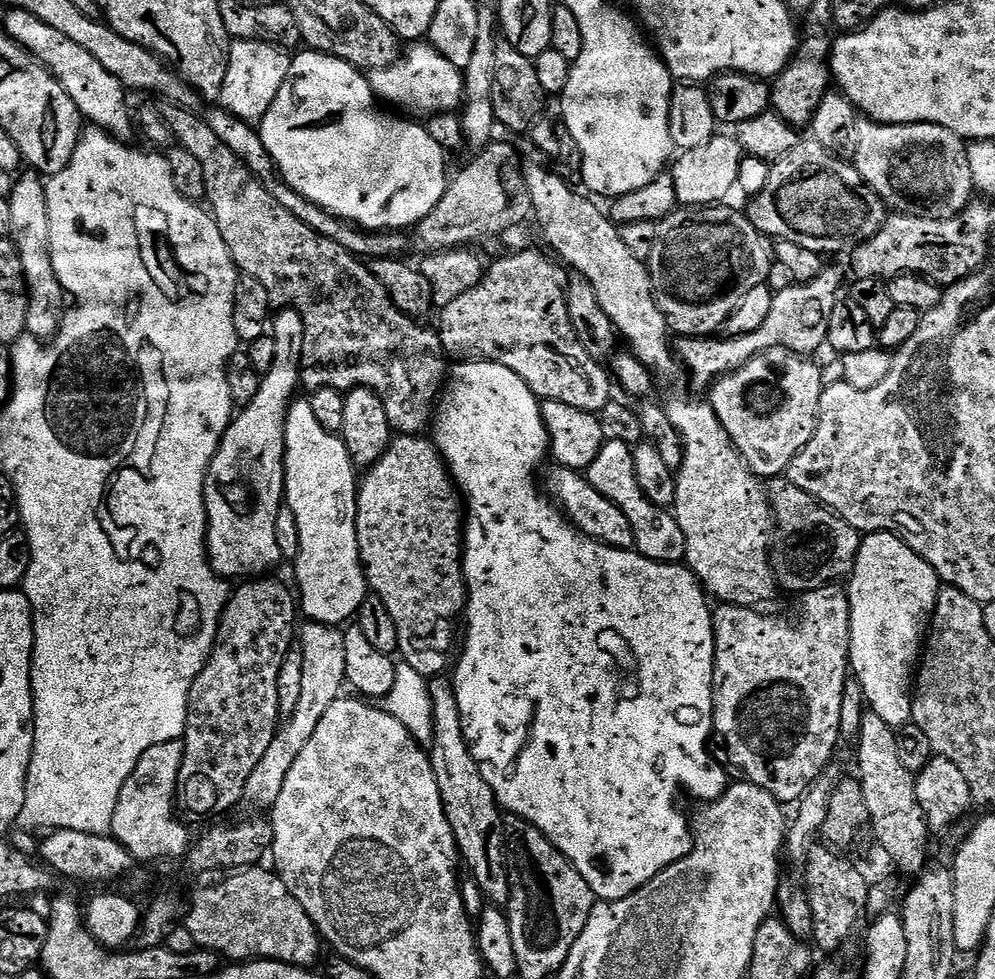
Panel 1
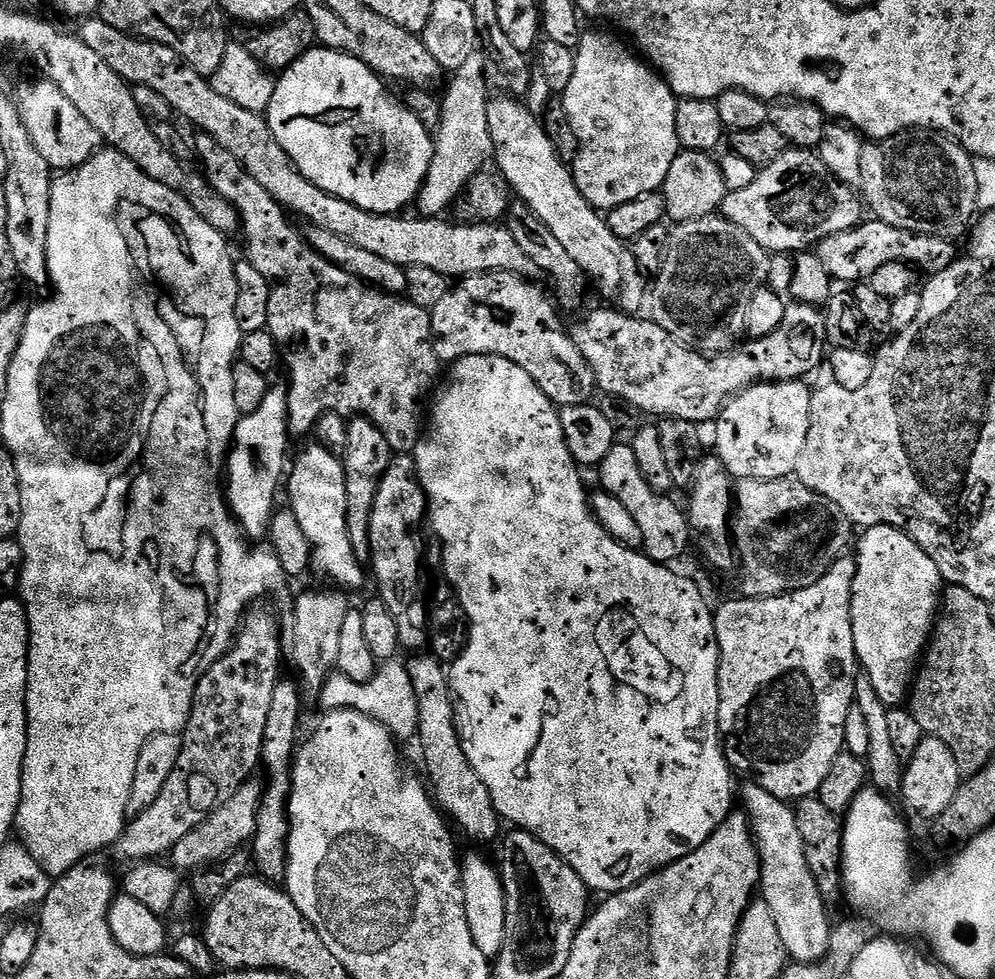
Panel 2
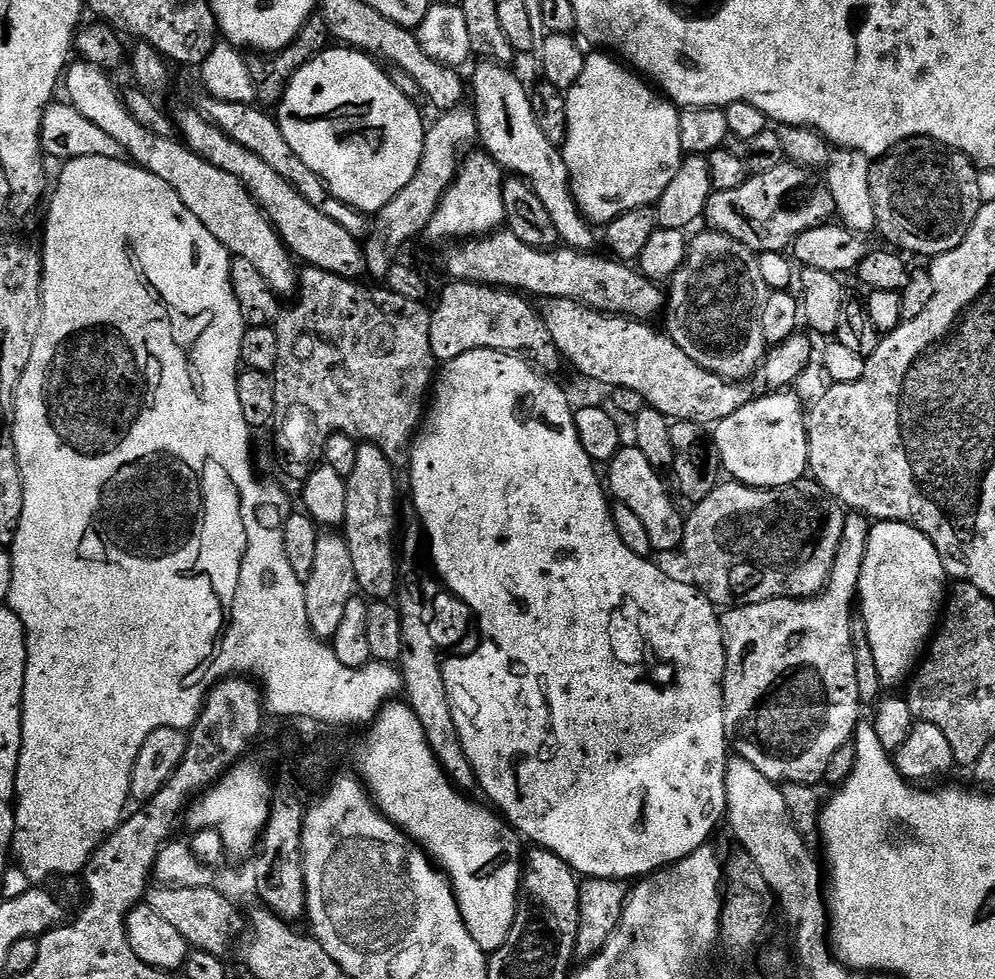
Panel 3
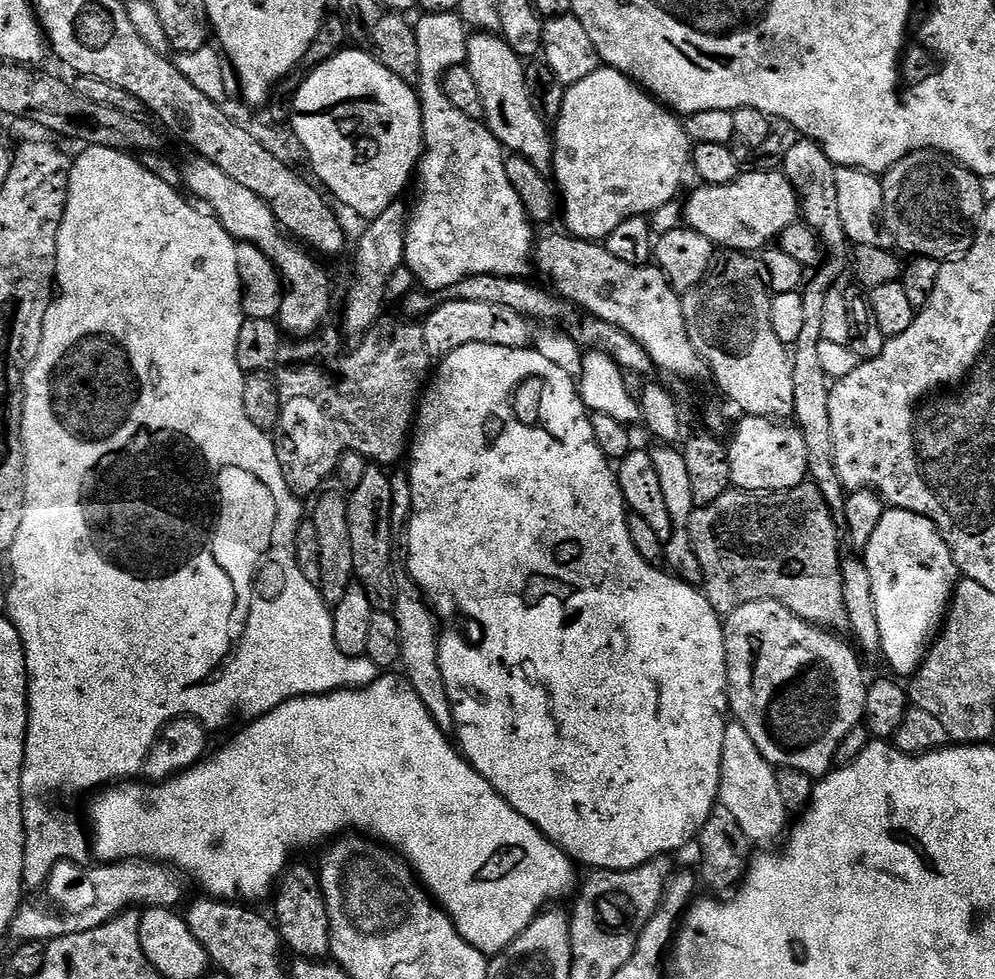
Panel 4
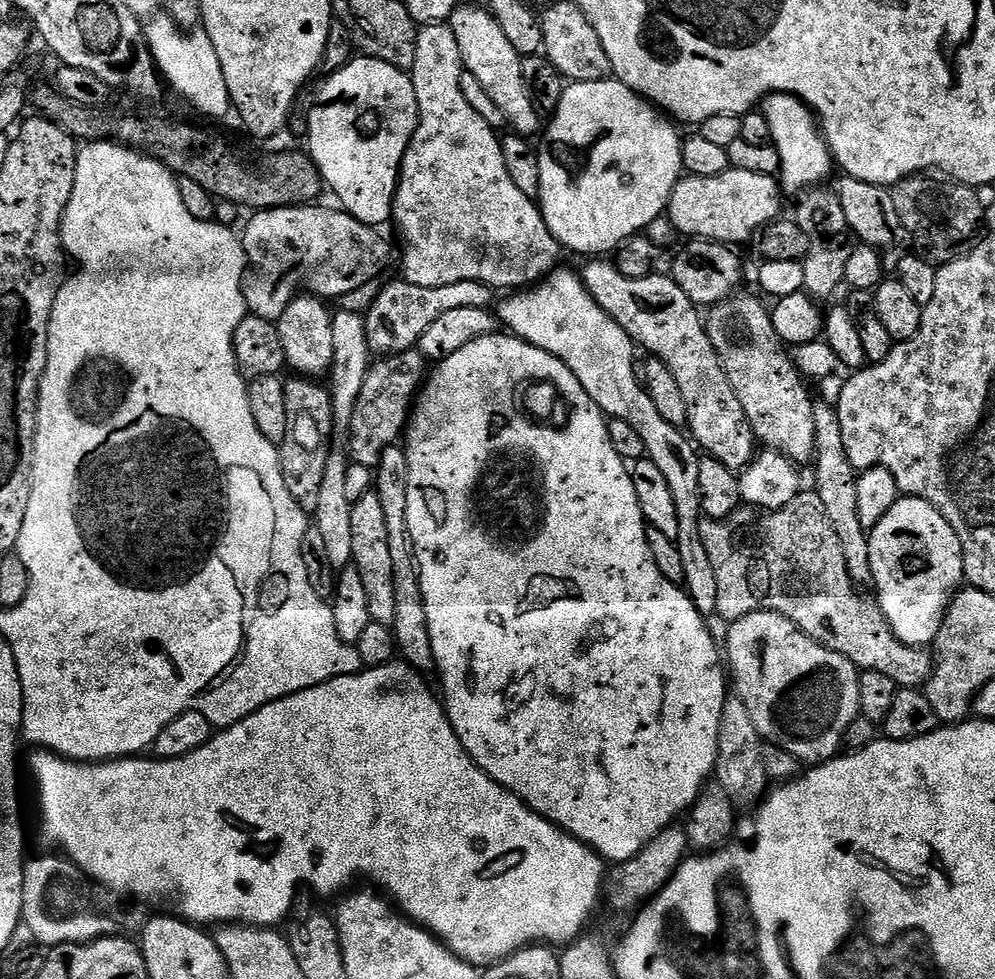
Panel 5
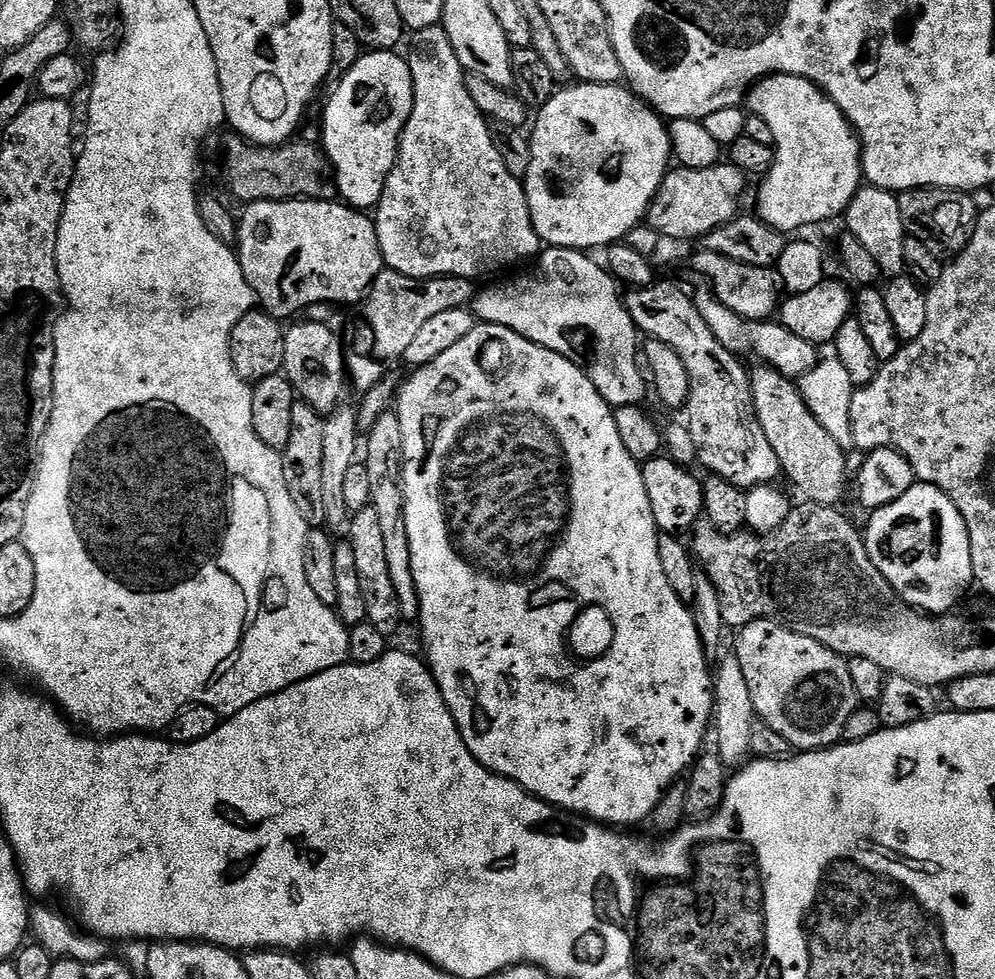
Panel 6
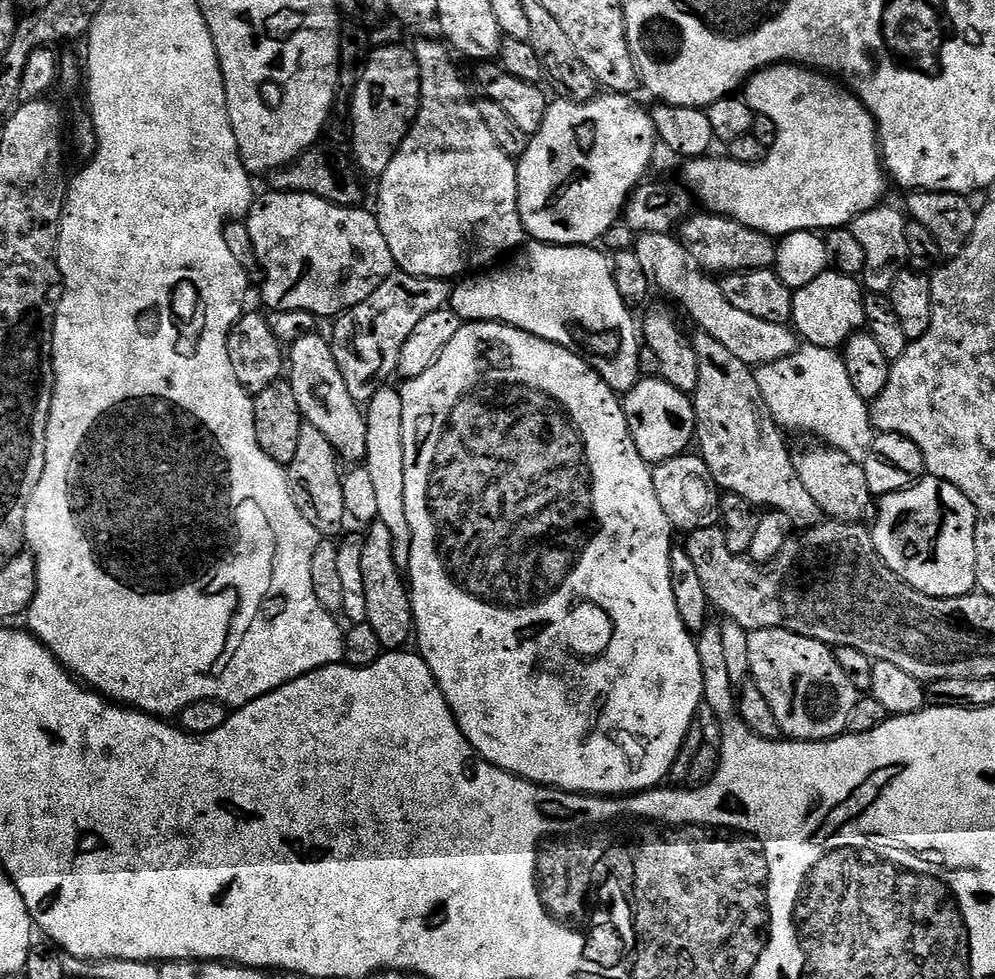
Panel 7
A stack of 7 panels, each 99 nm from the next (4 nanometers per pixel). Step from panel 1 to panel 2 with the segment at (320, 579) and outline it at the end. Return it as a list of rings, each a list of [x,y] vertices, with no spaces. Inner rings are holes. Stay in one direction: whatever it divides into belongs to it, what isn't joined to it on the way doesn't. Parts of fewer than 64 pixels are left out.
[[[309,444],[287,473],[286,492],[288,488],[287,503],[297,515],[306,538],[310,538],[311,571],[333,580],[337,589],[360,588],[364,584],[364,572],[350,546],[350,534],[346,530],[346,474],[341,457],[321,444]]]

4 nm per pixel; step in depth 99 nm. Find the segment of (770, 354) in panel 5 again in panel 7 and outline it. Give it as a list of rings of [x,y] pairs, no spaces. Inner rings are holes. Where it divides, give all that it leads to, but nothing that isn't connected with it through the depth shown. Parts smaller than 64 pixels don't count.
[[[827,446],[808,448],[805,452],[796,452],[793,455],[794,470],[798,470],[798,478],[802,486],[806,486],[810,498],[818,502],[821,513],[830,520],[845,522],[860,522],[865,518],[864,511],[868,503],[874,500],[872,492],[866,486],[866,474],[861,461],[842,454],[842,450]]]

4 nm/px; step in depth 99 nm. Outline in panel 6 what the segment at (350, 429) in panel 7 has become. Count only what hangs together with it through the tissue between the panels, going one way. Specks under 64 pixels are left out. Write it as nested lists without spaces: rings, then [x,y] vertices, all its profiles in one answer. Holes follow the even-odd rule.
[[[304,320],[301,324],[289,327],[284,334],[286,358],[283,375],[294,386],[297,397],[309,404],[315,412],[331,414],[341,407],[346,388],[346,369],[344,367],[344,345],[324,324],[316,320]]]

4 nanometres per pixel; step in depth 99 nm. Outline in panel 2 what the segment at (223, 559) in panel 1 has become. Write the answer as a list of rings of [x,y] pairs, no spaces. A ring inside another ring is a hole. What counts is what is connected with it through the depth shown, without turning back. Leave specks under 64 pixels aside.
[[[273,383],[266,398],[262,398],[262,406],[254,414],[237,419],[226,461],[226,499],[245,537],[269,535],[269,524],[278,508],[276,491],[279,488],[281,491],[286,476],[284,459],[288,456],[288,440],[288,389],[283,383]]]

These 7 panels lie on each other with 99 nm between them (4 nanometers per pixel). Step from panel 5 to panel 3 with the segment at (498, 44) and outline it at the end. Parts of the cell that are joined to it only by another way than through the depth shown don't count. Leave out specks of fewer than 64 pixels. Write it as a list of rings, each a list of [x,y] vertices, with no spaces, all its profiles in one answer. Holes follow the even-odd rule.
[[[480,62],[472,80],[470,76],[470,92],[471,95],[472,92],[476,95],[474,111],[479,139],[482,144],[484,140],[483,147],[488,155],[496,159],[496,163],[505,173],[521,176],[532,187],[534,194],[542,198],[542,206],[546,206],[561,241],[567,247],[595,249],[596,240],[598,244],[598,232],[584,219],[579,206],[576,205],[564,153],[542,132],[536,117],[533,97],[528,97],[523,82],[511,72],[512,70],[503,64]]]

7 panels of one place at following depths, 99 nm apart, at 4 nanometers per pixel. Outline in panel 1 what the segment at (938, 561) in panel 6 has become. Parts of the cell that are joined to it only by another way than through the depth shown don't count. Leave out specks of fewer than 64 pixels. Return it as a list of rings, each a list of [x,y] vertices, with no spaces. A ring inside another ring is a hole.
[[[870,532],[861,539],[856,564],[846,584],[850,602],[850,650],[848,662],[851,675],[862,686],[867,707],[886,726],[897,729],[912,723],[914,677],[922,659],[922,645],[930,628],[932,612],[940,593],[940,576],[906,542],[889,532]]]

